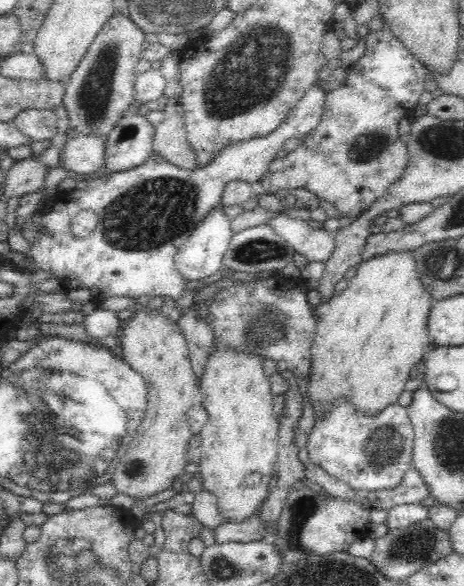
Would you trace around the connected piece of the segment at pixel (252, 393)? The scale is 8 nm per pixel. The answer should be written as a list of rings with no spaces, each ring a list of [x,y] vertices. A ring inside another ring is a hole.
[[[219,346],[210,352],[199,391],[203,395],[203,406],[209,415],[209,421],[199,434],[202,439],[200,475],[204,491],[210,491],[218,497],[217,507],[224,521],[239,522],[247,520],[259,511],[268,497],[268,486],[273,479],[273,471],[277,463],[279,451],[279,420],[272,408],[273,393],[268,376],[264,374],[264,358],[260,354],[242,353],[228,346]],[[259,472],[262,480],[259,485],[250,485],[246,481],[247,474]]]

